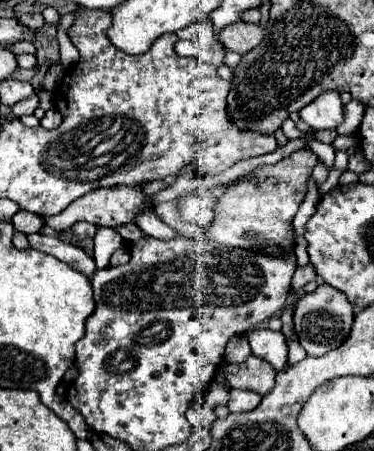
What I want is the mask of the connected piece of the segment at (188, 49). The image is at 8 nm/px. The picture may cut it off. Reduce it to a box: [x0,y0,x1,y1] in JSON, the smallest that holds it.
[176,41,198,57]

